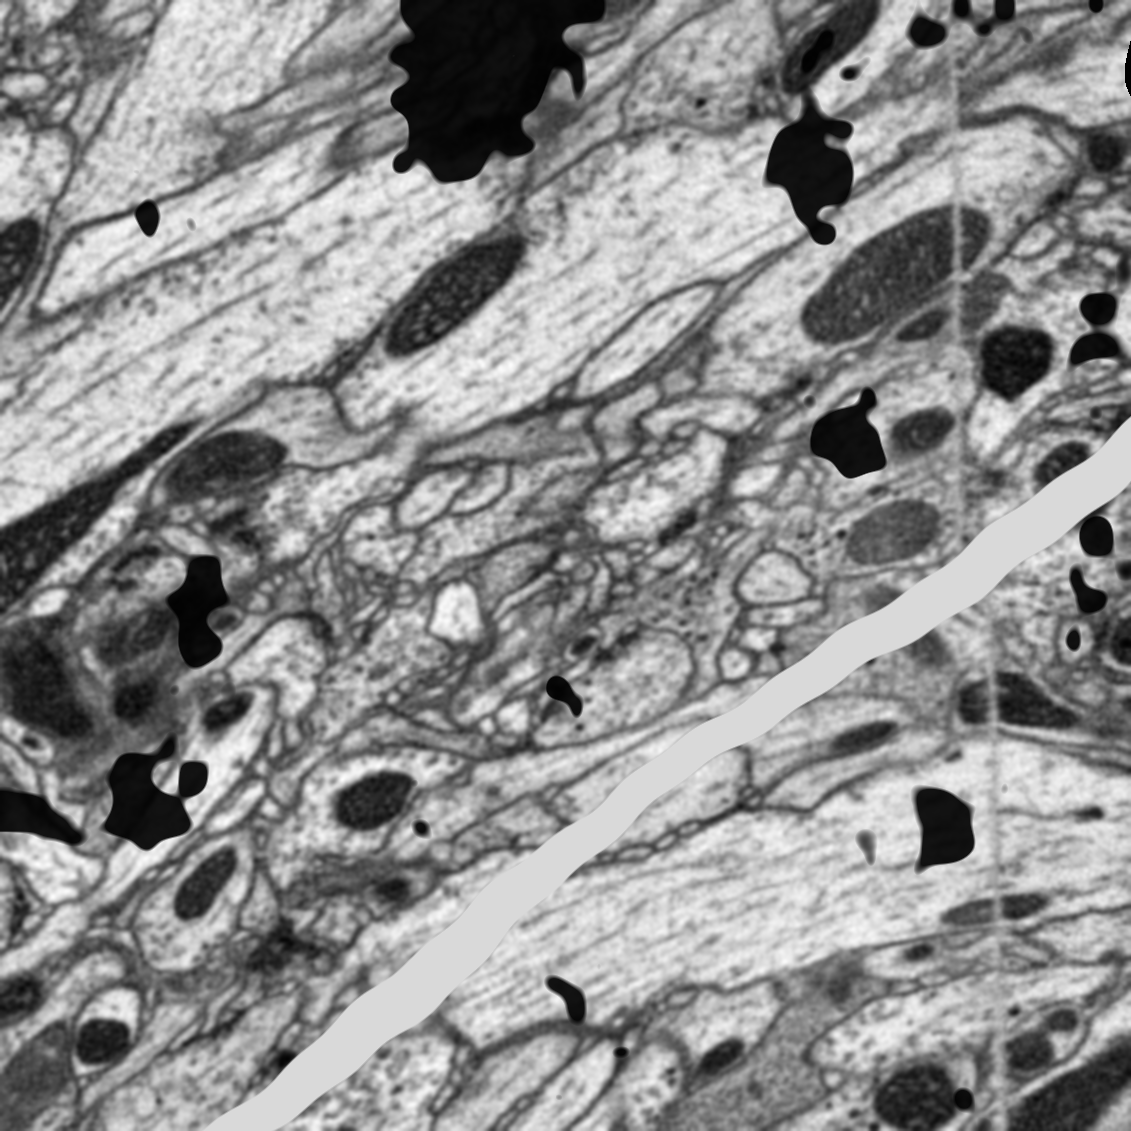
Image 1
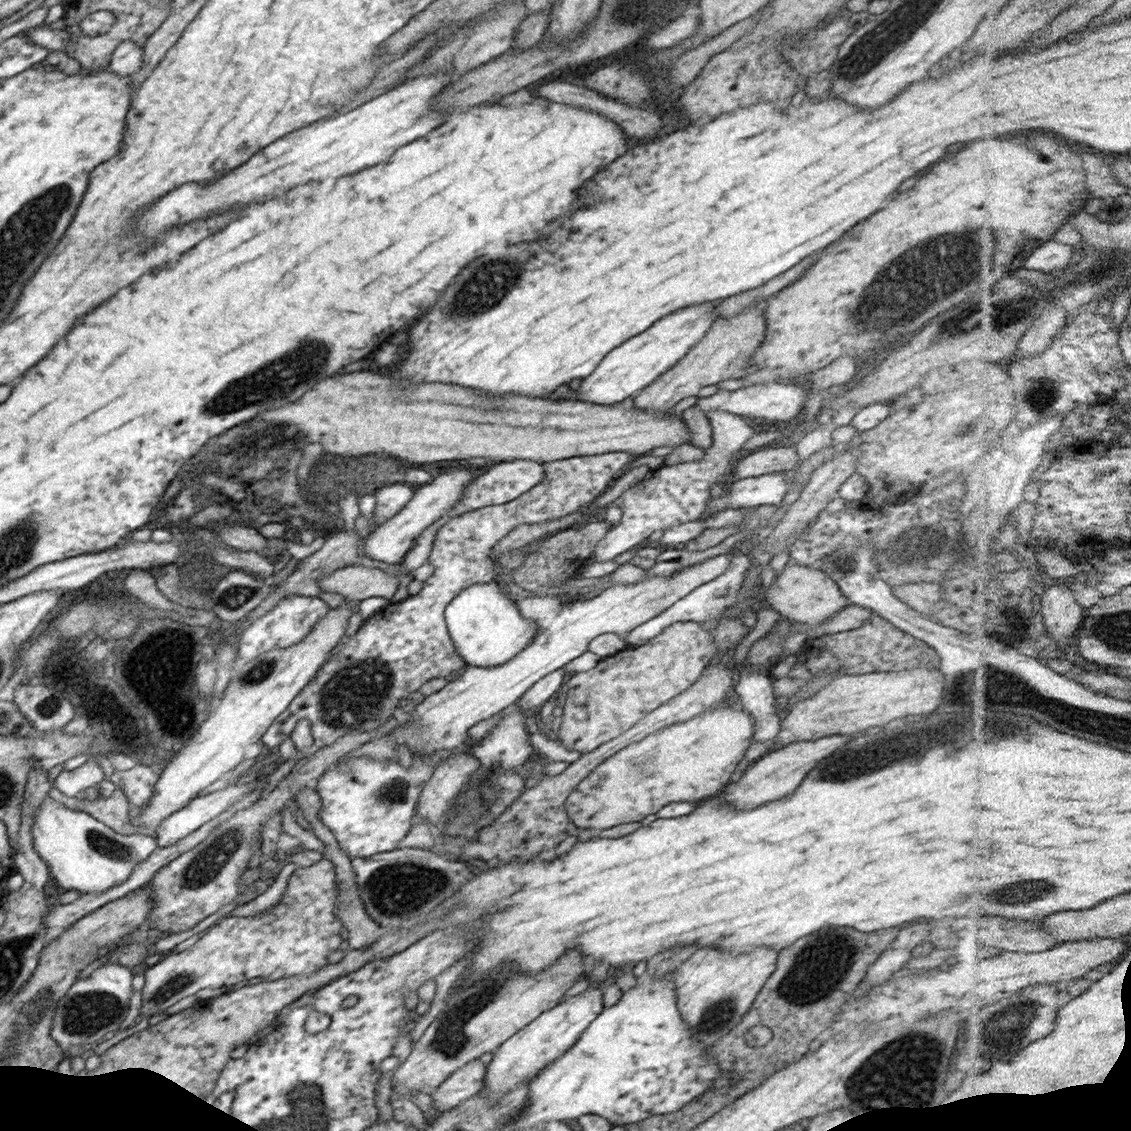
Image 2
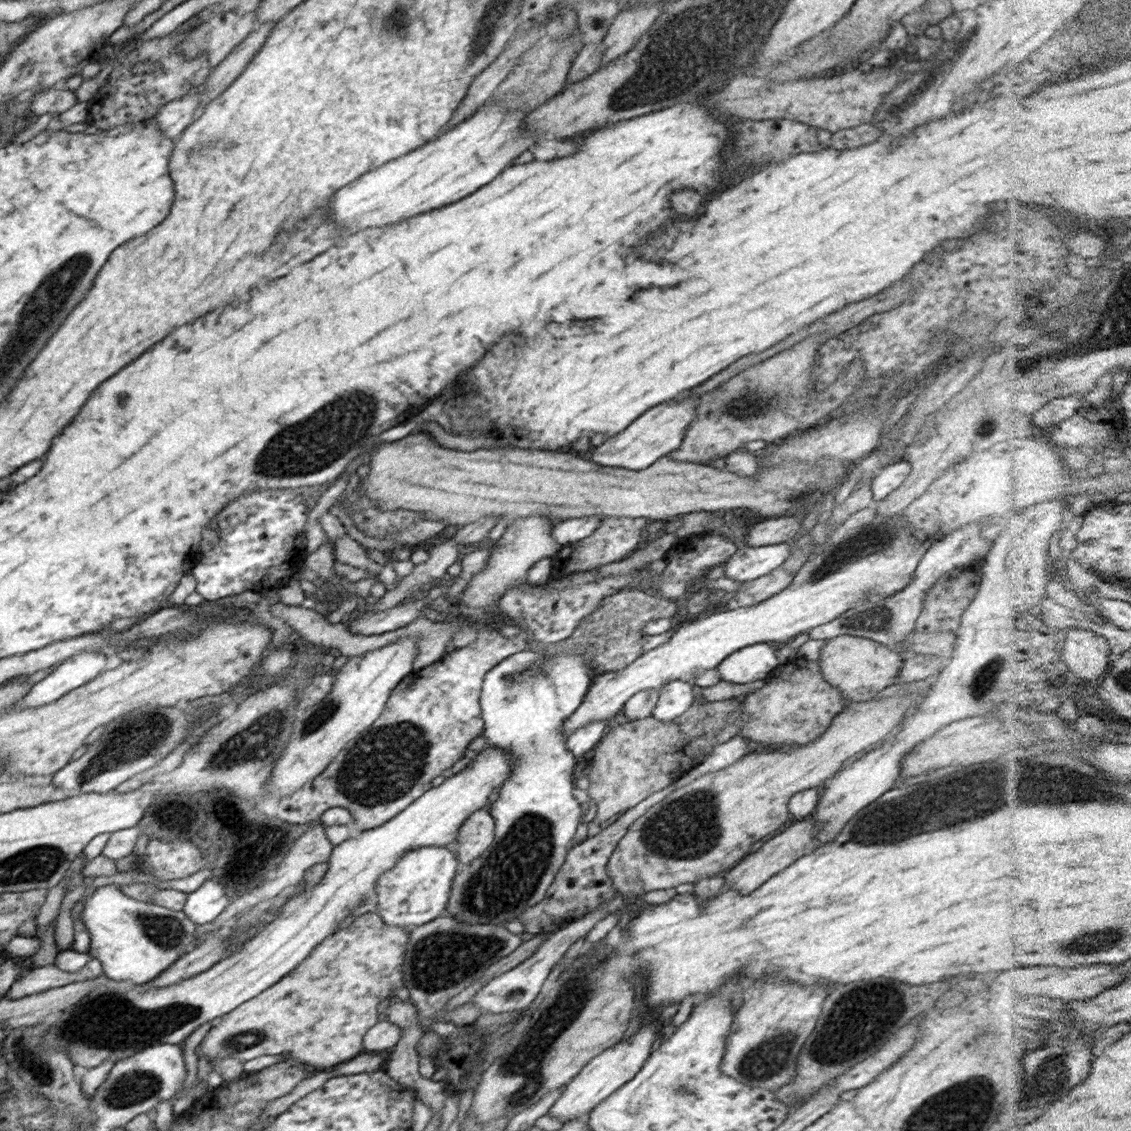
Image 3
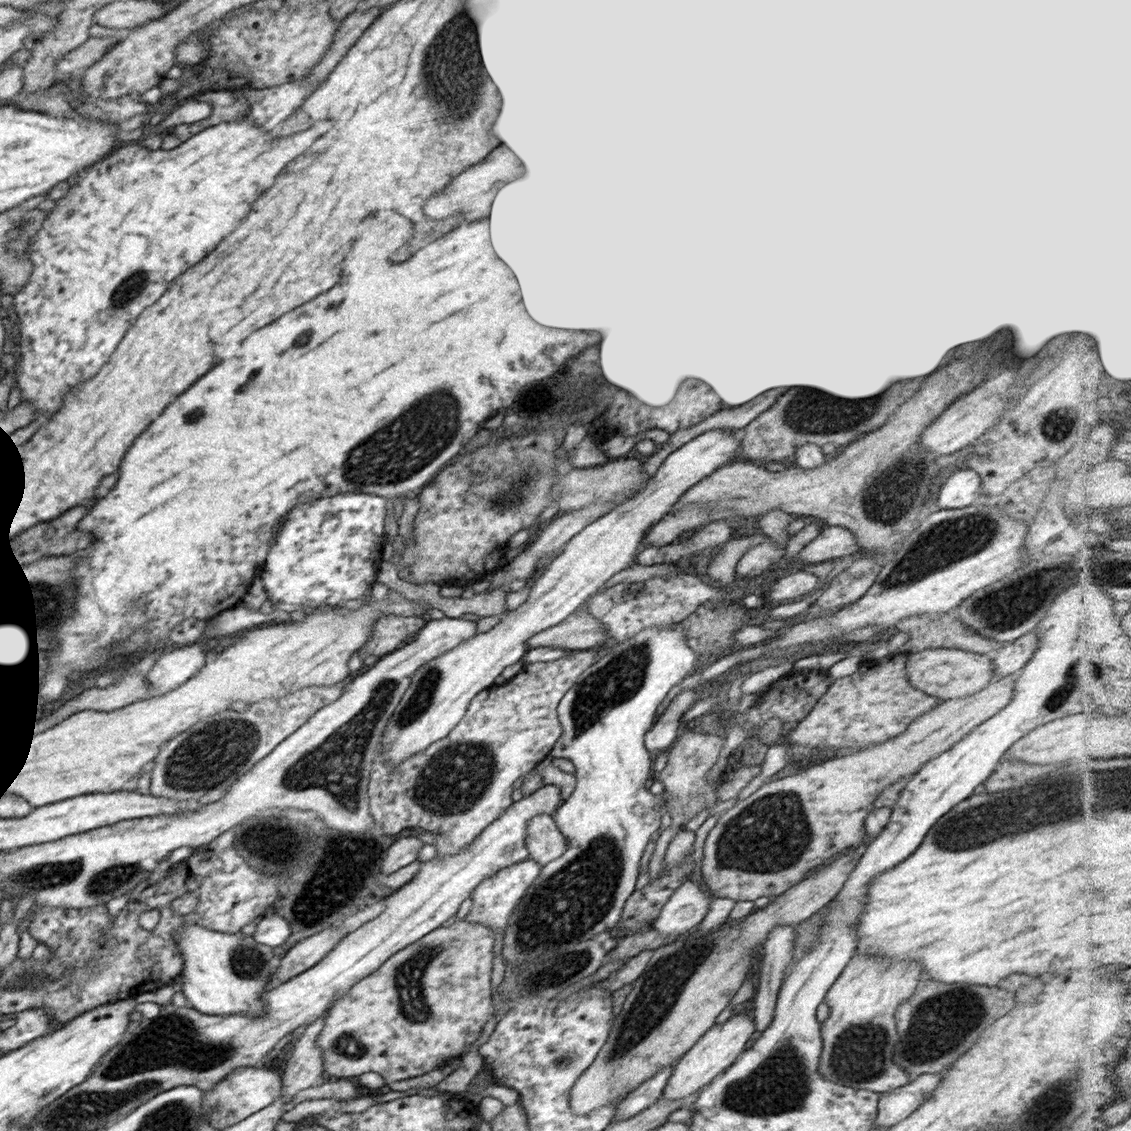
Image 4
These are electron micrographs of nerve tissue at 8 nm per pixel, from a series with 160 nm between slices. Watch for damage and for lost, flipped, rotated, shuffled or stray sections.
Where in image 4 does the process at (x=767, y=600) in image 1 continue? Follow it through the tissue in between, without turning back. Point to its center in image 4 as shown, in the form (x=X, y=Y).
(x=947, y=674)

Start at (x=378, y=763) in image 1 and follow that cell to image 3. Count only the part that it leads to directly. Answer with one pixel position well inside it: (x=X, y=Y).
(x=416, y=891)

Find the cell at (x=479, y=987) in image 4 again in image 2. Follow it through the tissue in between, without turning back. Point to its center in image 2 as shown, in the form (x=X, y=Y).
(x=294, y=938)

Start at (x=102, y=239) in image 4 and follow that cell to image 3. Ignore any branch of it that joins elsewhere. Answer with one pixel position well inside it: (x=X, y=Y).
(x=9, y=263)

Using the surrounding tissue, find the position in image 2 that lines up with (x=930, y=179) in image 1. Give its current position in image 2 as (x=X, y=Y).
(x=962, y=189)

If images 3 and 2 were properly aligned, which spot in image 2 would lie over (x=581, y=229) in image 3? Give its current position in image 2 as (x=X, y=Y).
(x=557, y=162)

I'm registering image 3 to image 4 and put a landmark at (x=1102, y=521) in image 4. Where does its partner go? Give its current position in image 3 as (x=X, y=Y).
(x=1030, y=513)

